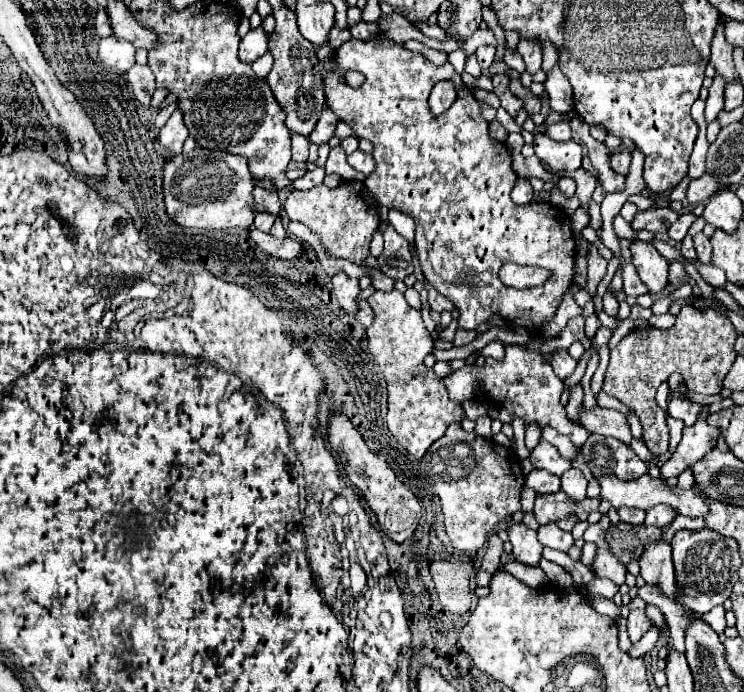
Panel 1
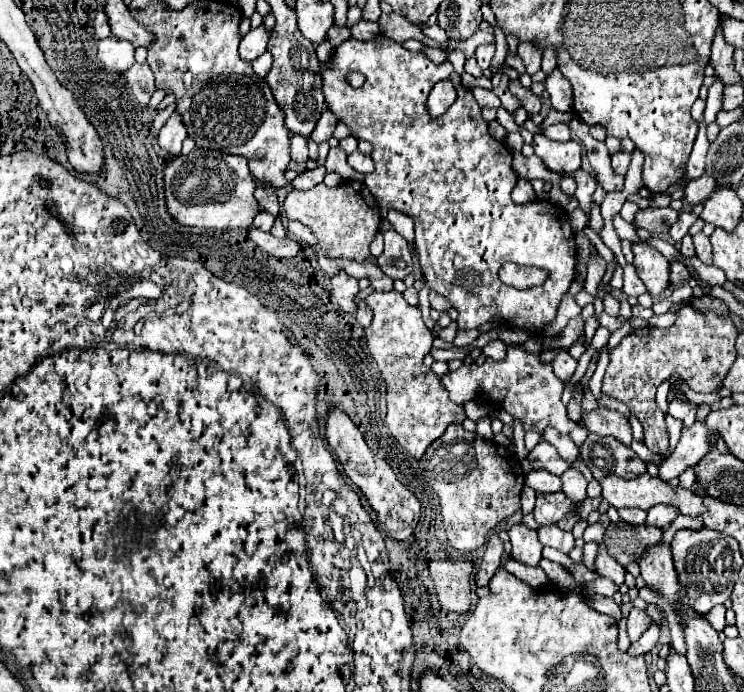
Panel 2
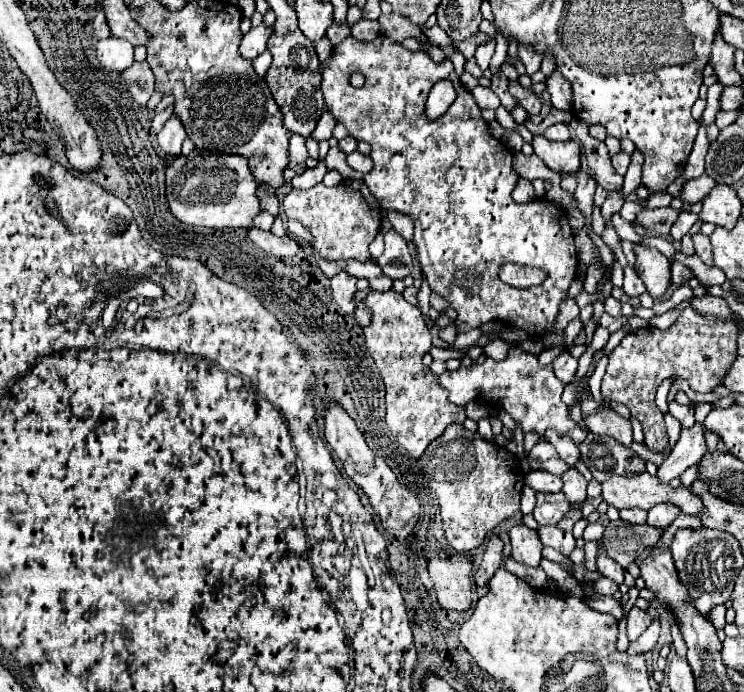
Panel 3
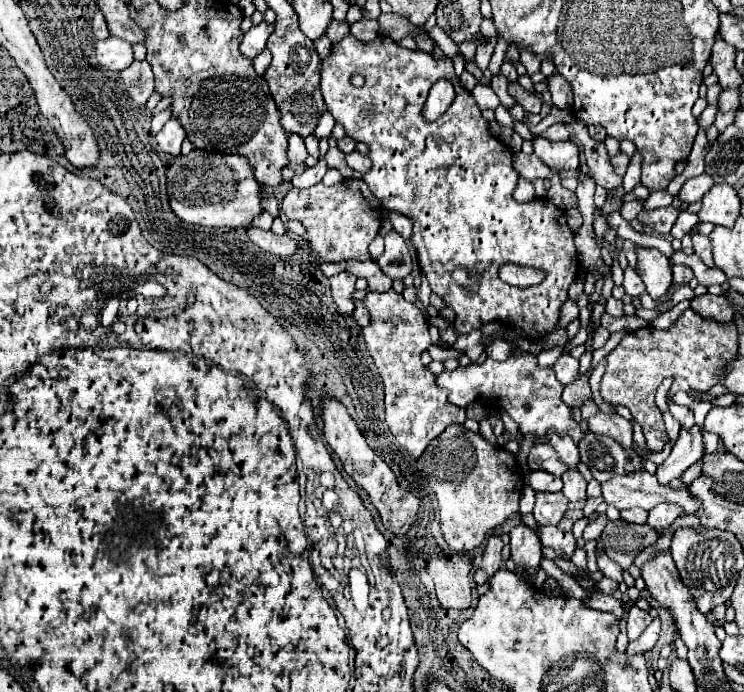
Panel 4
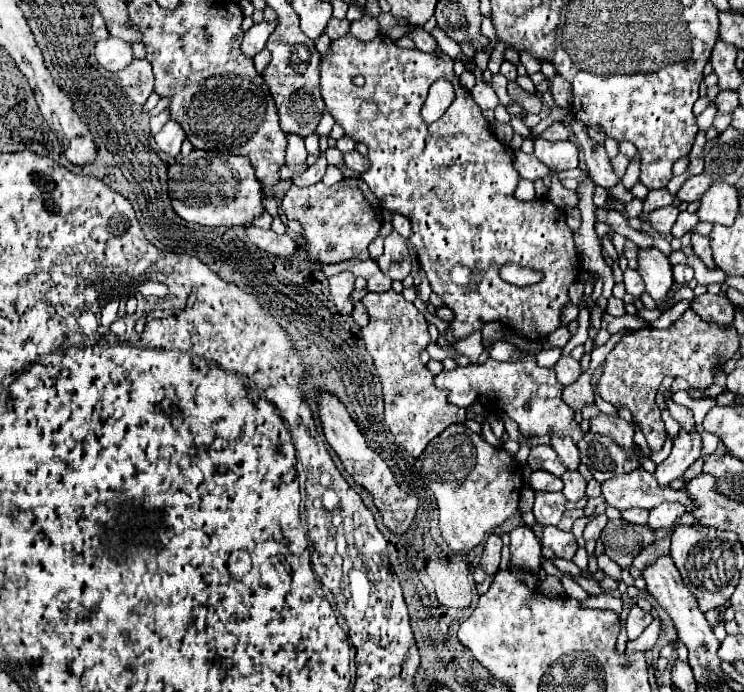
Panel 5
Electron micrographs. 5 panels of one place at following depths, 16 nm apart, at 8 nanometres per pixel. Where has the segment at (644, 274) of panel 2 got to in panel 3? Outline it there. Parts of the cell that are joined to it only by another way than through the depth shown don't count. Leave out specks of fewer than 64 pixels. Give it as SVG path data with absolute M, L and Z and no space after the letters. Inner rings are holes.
M634 244L636 254L636 272L642 278L642 282L648 288L648 294L652 298L660 298L666 288L670 286L670 262L666 256L662 256L656 248Z

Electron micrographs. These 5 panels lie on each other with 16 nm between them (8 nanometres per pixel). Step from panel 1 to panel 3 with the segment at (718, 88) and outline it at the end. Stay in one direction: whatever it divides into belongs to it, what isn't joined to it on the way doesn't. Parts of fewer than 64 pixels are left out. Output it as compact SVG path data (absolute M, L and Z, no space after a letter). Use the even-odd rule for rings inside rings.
M718 80L708 88L708 98L706 98L708 104L706 104L706 110L702 114L702 122L706 126L710 126L714 122L714 118L716 118L716 114L720 110L720 94L722 94L722 90L724 90L724 86Z

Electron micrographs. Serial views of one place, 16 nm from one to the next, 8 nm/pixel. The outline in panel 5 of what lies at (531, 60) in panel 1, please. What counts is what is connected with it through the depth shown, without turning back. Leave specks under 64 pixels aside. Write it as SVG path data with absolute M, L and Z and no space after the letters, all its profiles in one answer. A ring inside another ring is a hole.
M527 52L520 54L520 63L526 68L529 76L541 70L541 61L532 57Z

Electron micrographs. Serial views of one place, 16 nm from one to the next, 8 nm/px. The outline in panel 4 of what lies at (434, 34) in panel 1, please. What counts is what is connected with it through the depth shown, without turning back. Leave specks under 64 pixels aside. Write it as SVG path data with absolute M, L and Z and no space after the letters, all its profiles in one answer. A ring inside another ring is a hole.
M434 26L432 30L428 30L426 32L436 44L438 44L438 48L446 54L446 56L454 56L454 54L458 54L460 50L458 50L458 46L456 46L456 42L440 28L440 26Z

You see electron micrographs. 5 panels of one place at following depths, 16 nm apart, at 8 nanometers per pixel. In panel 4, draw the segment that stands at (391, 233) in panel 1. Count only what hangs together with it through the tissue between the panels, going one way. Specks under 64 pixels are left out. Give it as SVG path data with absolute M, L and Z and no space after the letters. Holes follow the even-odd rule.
M390 230L384 236L384 242L386 242L384 254L376 260L380 270L392 280L404 280L412 272L412 258L406 240L398 232Z

